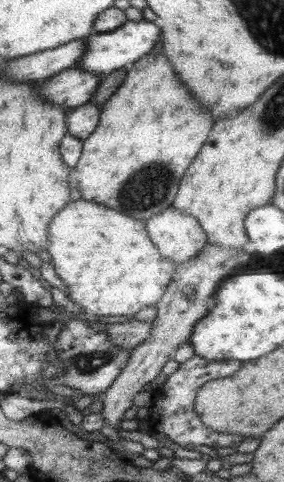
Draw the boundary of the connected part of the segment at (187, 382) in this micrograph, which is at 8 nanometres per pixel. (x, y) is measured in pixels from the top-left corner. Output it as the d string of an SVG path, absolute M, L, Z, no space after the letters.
M194 355L185 362L180 363L178 371L167 376L167 379L160 384L154 385L152 412L148 421L153 432L163 433L165 437L169 437L171 441L179 444L181 447L197 447L197 445L207 445L207 447L235 447L242 442L243 437L239 434L220 432L207 427L198 416L194 408L194 401L197 390L211 379L221 379L221 377L229 377L233 375L237 369L241 367L241 363L237 361L207 361L200 355Z

